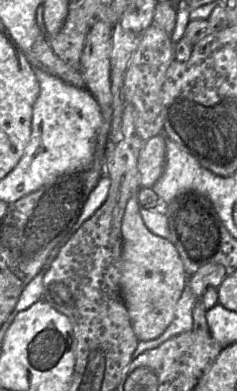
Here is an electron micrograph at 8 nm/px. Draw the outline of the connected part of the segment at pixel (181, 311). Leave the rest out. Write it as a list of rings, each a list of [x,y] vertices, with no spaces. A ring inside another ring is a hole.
[[[187,275],[185,287],[176,304],[174,319],[169,327],[156,339],[139,341],[136,350],[132,355],[133,359],[147,350],[160,346],[172,337],[193,330],[193,309],[199,298],[196,297],[190,288],[188,283],[190,277],[191,275]]]

